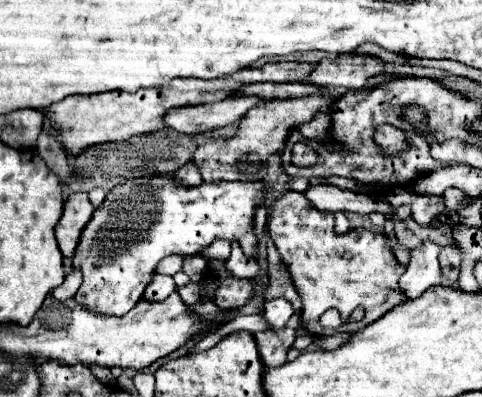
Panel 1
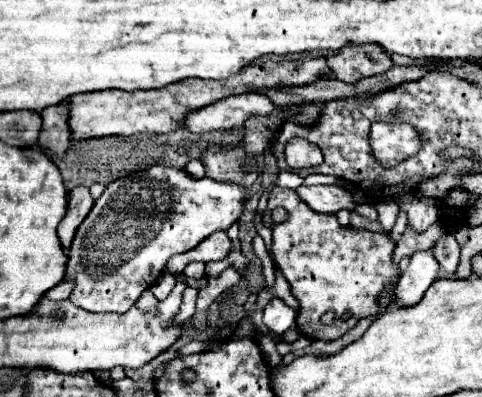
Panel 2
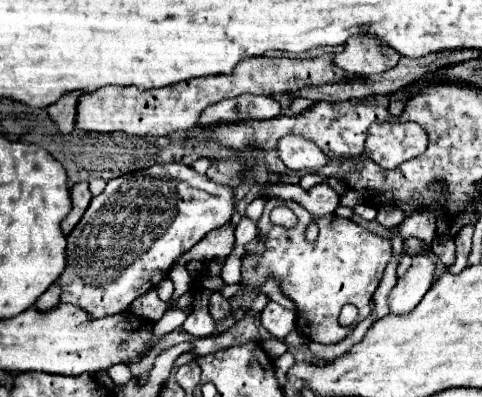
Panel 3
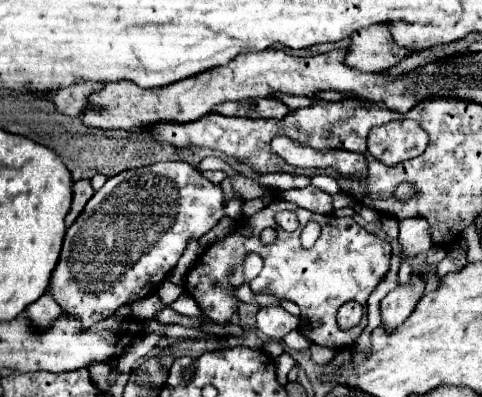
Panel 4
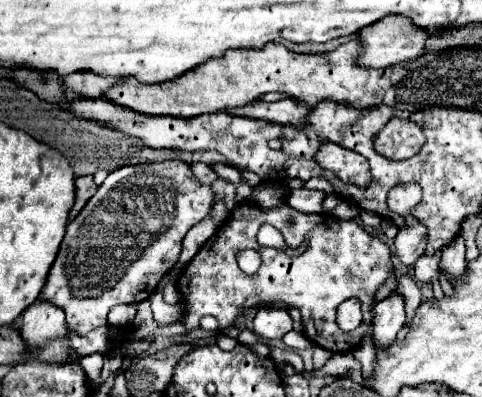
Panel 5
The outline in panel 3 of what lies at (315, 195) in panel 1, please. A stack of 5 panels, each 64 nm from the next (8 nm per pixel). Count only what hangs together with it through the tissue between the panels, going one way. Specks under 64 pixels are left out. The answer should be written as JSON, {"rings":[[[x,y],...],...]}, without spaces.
{"rings":[[[262,184],[260,194],[267,199],[274,196],[280,200],[294,200],[316,218],[324,214],[334,214],[334,210],[338,208],[338,194],[326,184],[316,184],[310,190],[304,190],[298,184]]]}

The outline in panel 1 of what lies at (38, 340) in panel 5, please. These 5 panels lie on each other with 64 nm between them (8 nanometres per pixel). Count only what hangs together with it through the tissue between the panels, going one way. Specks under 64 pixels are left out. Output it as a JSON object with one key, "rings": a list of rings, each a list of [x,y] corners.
{"rings":[[[72,270],[72,272],[66,276],[66,280],[64,280],[58,288],[52,290],[50,296],[56,298],[56,300],[68,300],[68,298],[72,298],[74,292],[80,288],[80,282],[82,282],[80,270]]]}

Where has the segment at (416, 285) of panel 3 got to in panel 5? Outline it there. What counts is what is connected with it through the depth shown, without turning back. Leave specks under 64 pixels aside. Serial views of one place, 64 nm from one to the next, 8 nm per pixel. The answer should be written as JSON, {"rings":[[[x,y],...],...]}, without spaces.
{"rings":[[[398,292],[380,300],[374,310],[374,318],[370,322],[372,328],[372,344],[374,348],[388,348],[396,340],[396,332],[400,332],[404,324],[404,296]]]}

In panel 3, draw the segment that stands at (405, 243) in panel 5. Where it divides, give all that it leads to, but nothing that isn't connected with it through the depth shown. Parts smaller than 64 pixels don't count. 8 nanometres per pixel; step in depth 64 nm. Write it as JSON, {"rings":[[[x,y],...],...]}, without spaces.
{"rings":[[[416,212],[416,216],[406,216],[400,222],[400,234],[402,240],[410,240],[410,238],[418,238],[424,246],[432,246],[434,240],[434,216],[432,212]]]}

